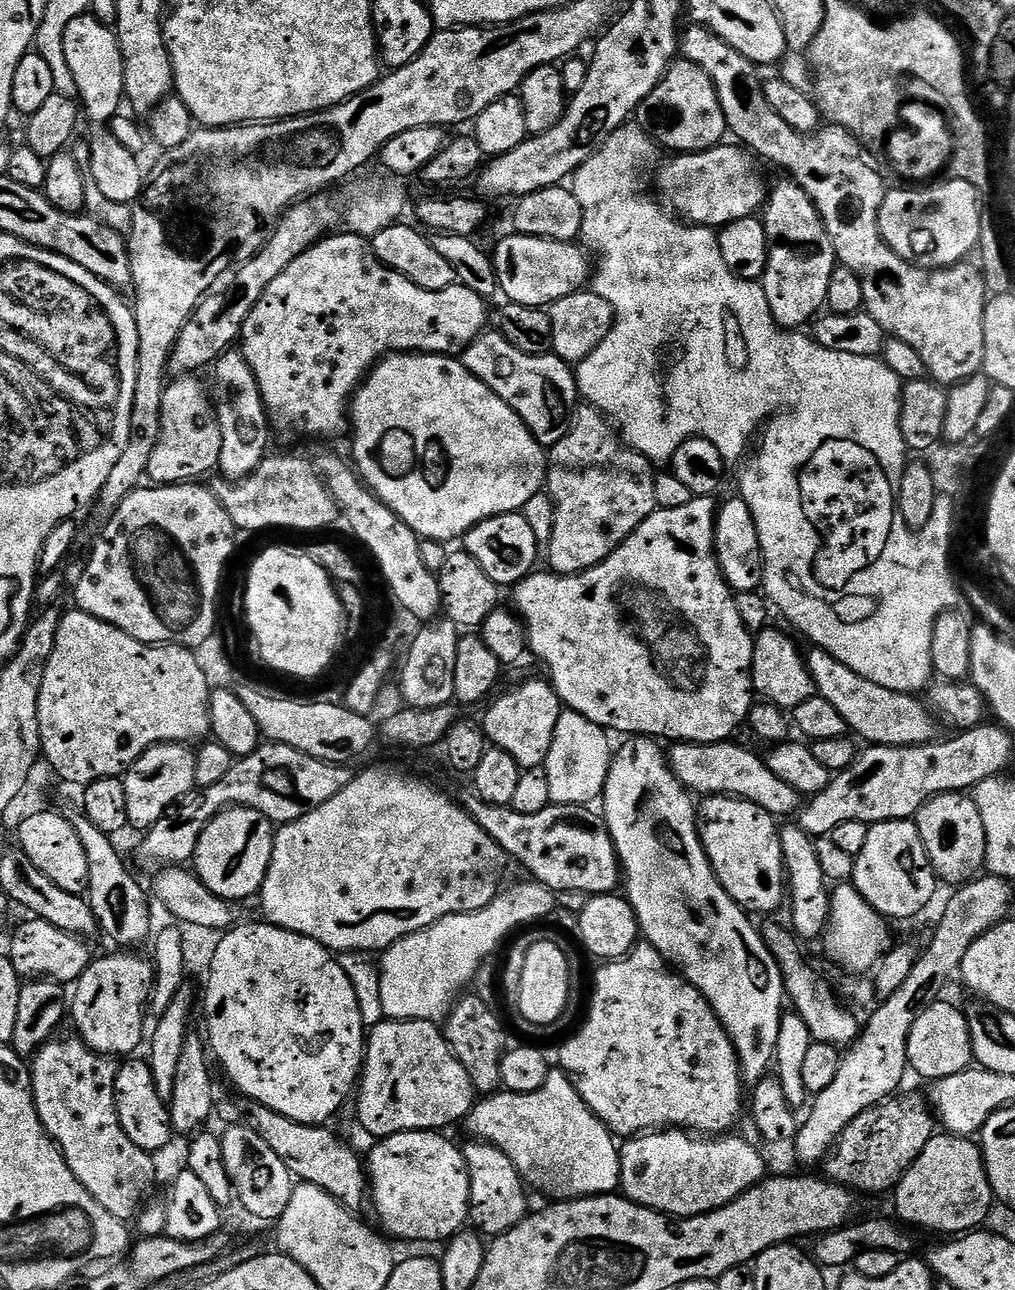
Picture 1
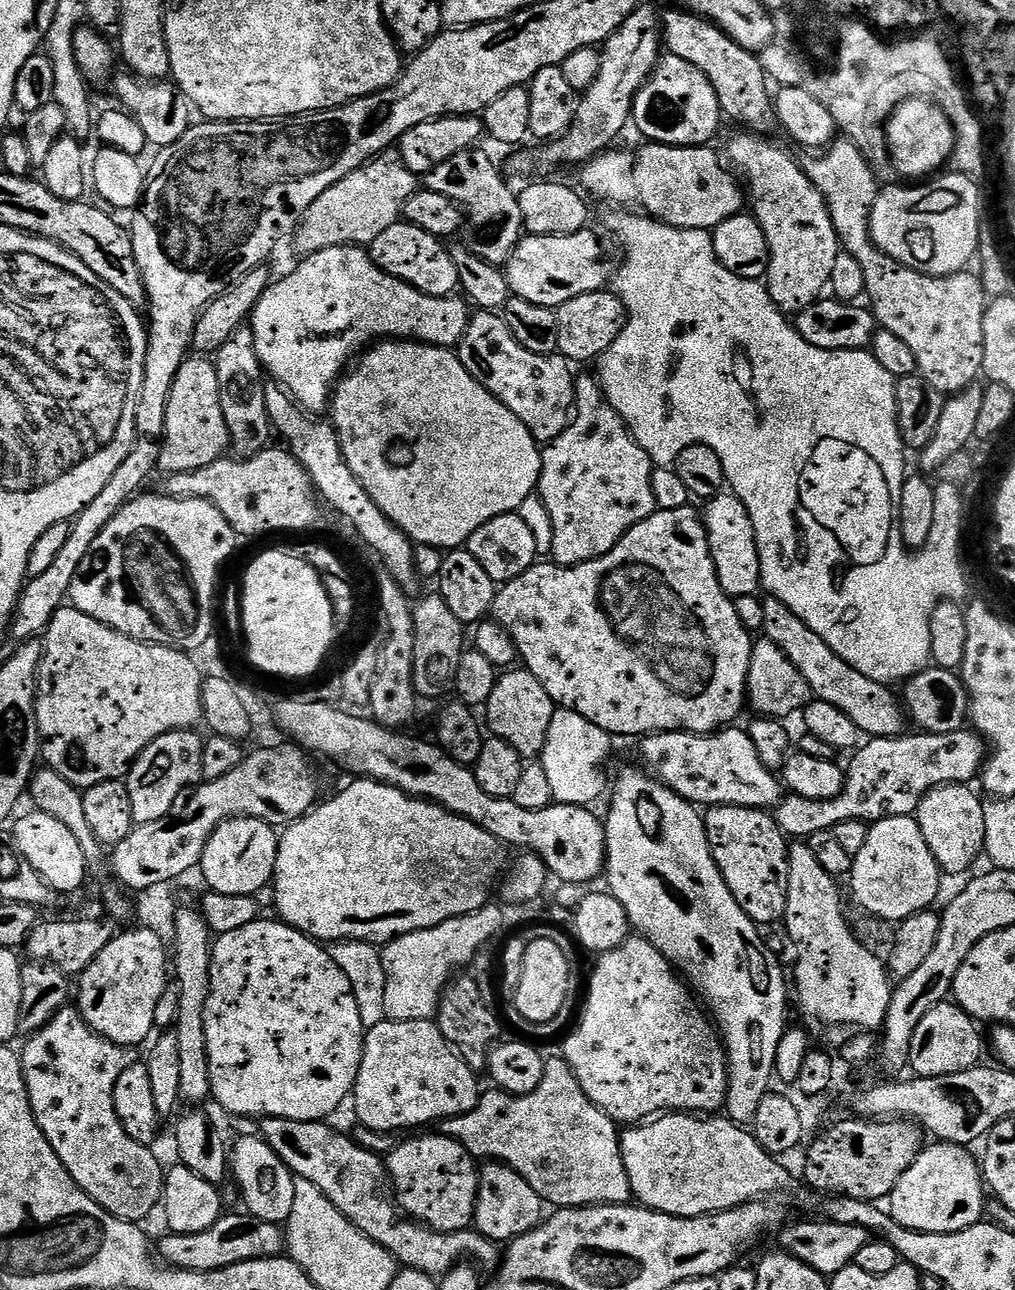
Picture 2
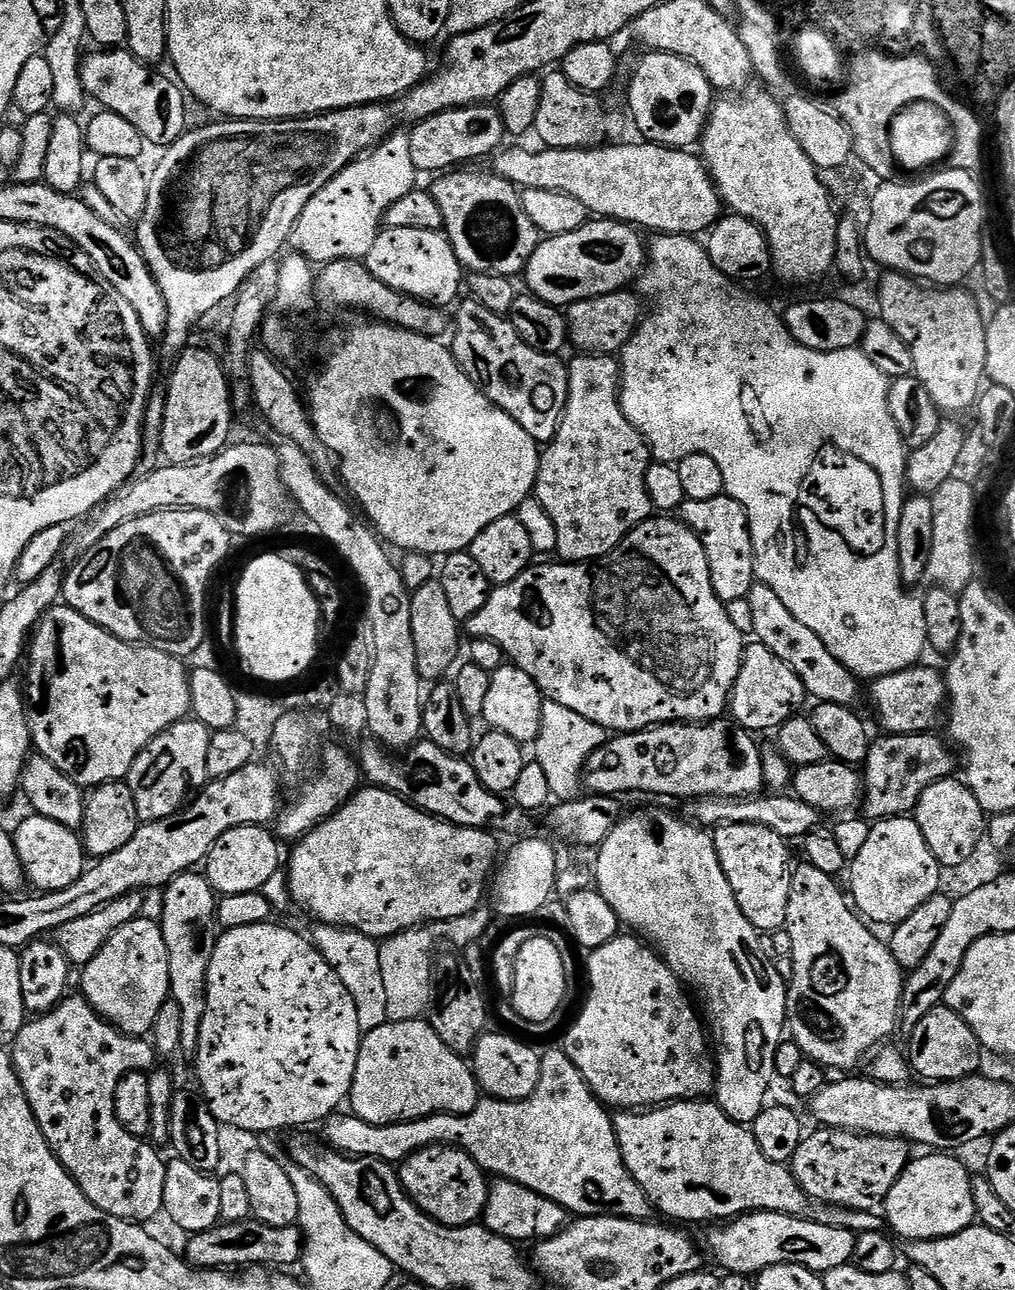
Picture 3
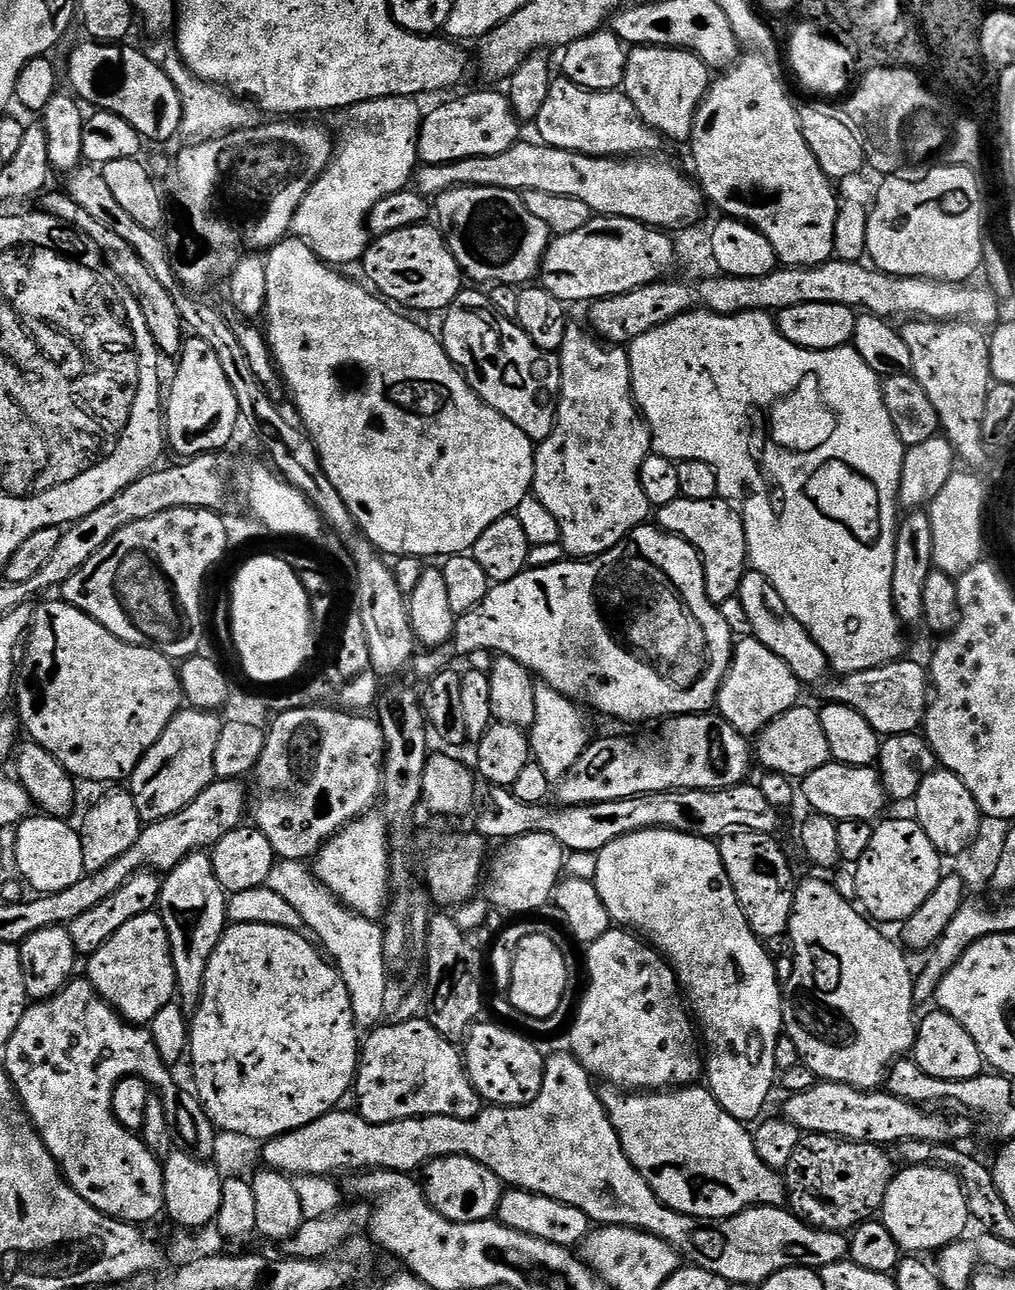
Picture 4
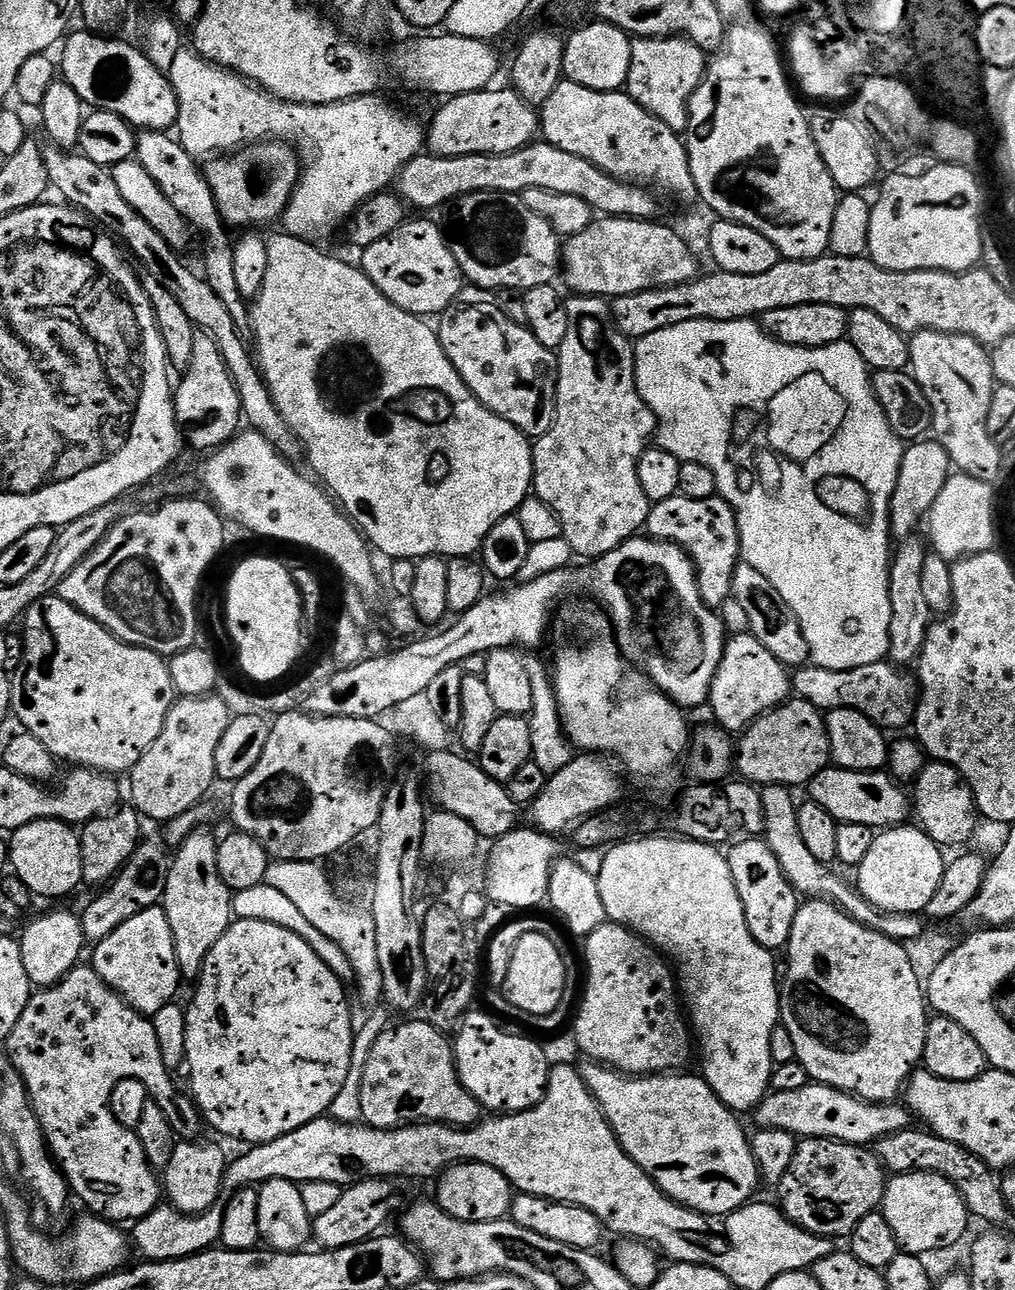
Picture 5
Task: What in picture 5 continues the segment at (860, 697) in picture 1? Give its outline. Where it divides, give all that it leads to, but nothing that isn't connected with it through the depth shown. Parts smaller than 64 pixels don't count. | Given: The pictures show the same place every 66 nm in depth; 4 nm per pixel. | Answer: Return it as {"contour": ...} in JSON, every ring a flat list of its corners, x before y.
{"contour":[[741,562,734,570,732,599,742,605,750,635,758,638,758,642,762,642,762,646,766,646,766,650,770,650,770,654,774,654,774,658,778,658,785,668,795,670,809,663,808,647,798,622,787,607,781,604,780,595,774,586,770,586,770,582,766,582,766,578,762,578,754,566]]}

